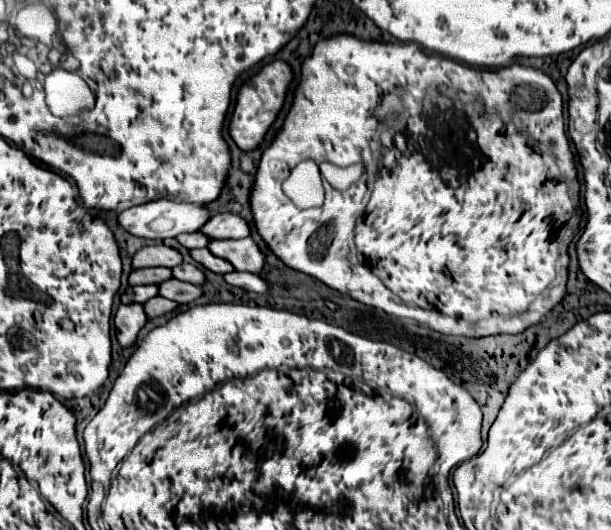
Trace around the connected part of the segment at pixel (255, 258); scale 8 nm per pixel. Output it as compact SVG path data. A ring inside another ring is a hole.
M251 237L245 239L211 239L207 249L225 261L233 265L235 271L249 271L249 273L259 273L265 257L255 245Z

